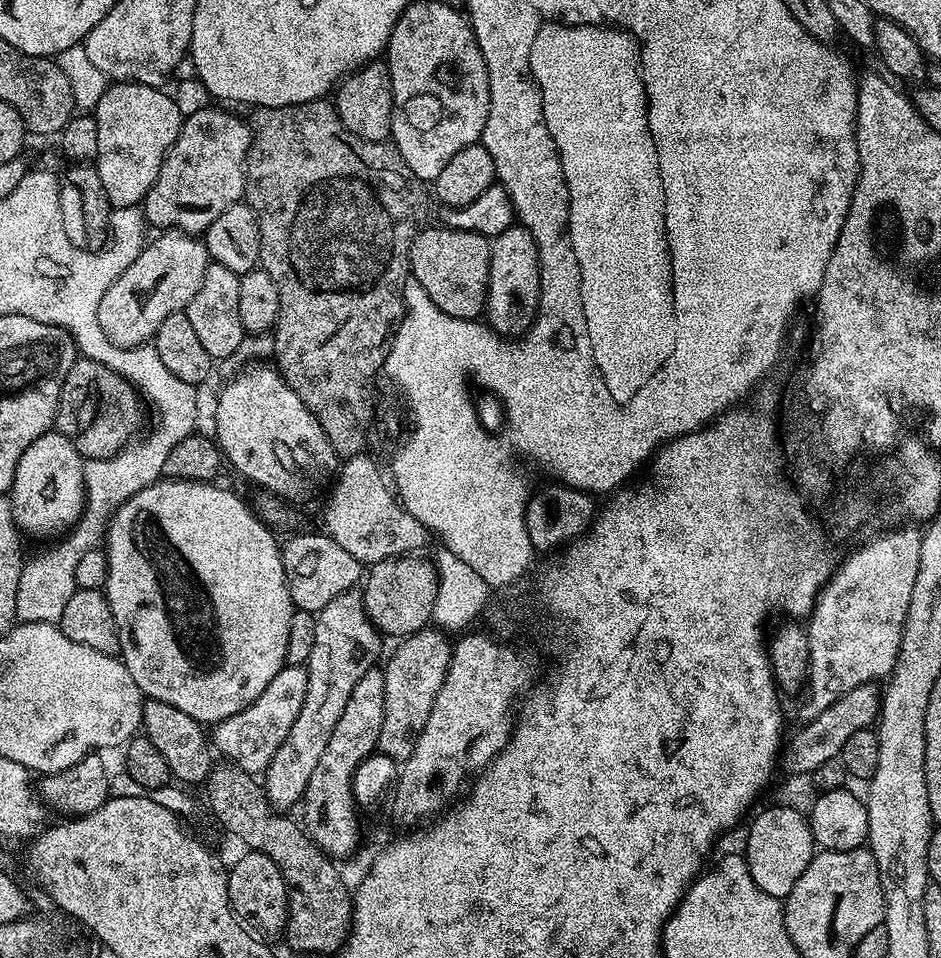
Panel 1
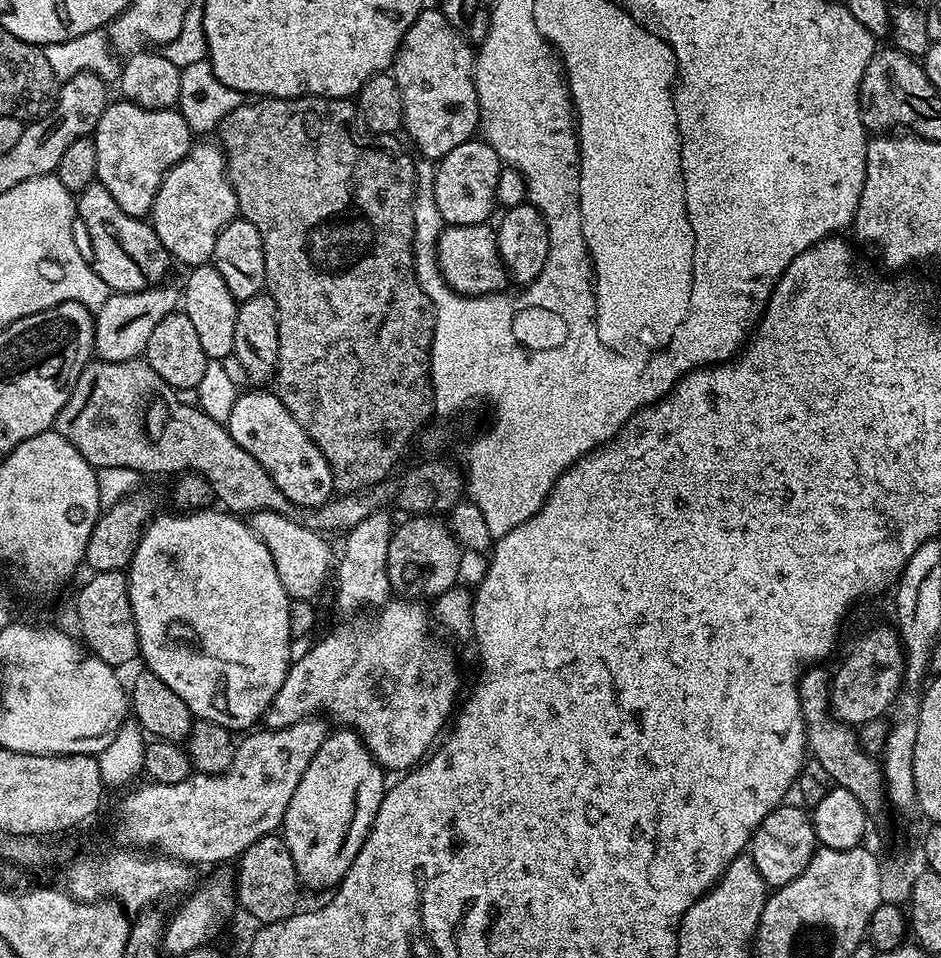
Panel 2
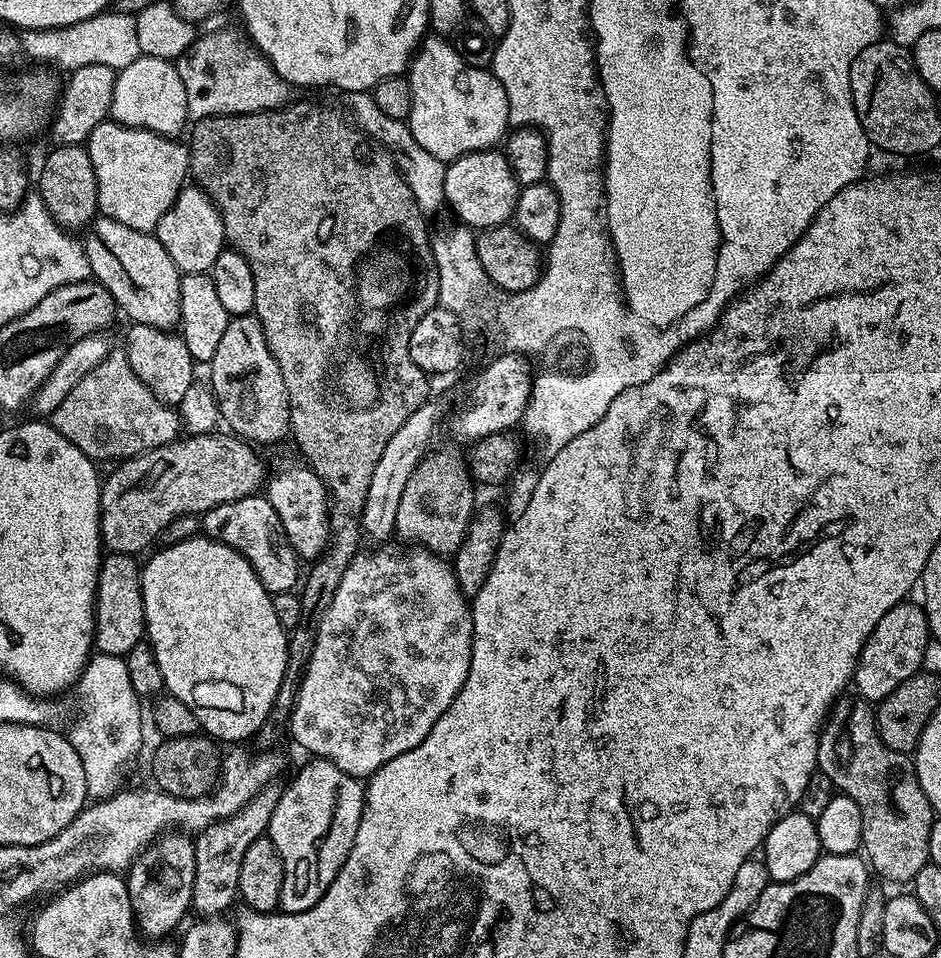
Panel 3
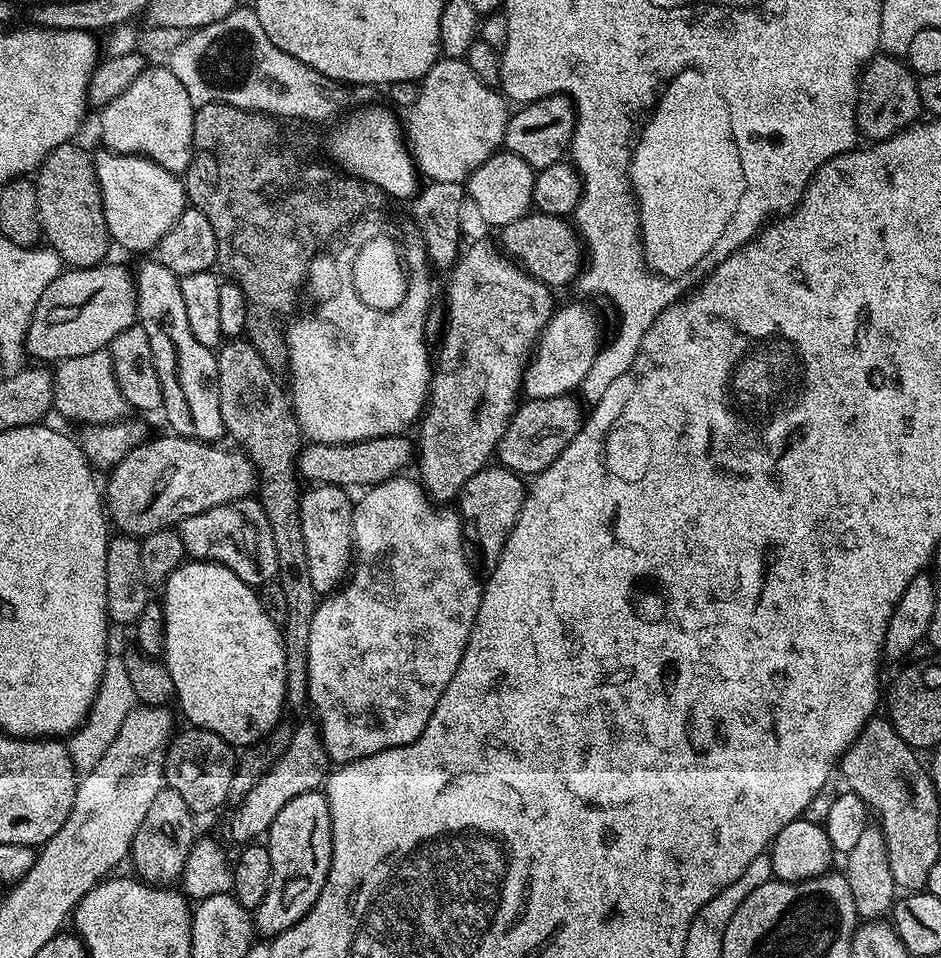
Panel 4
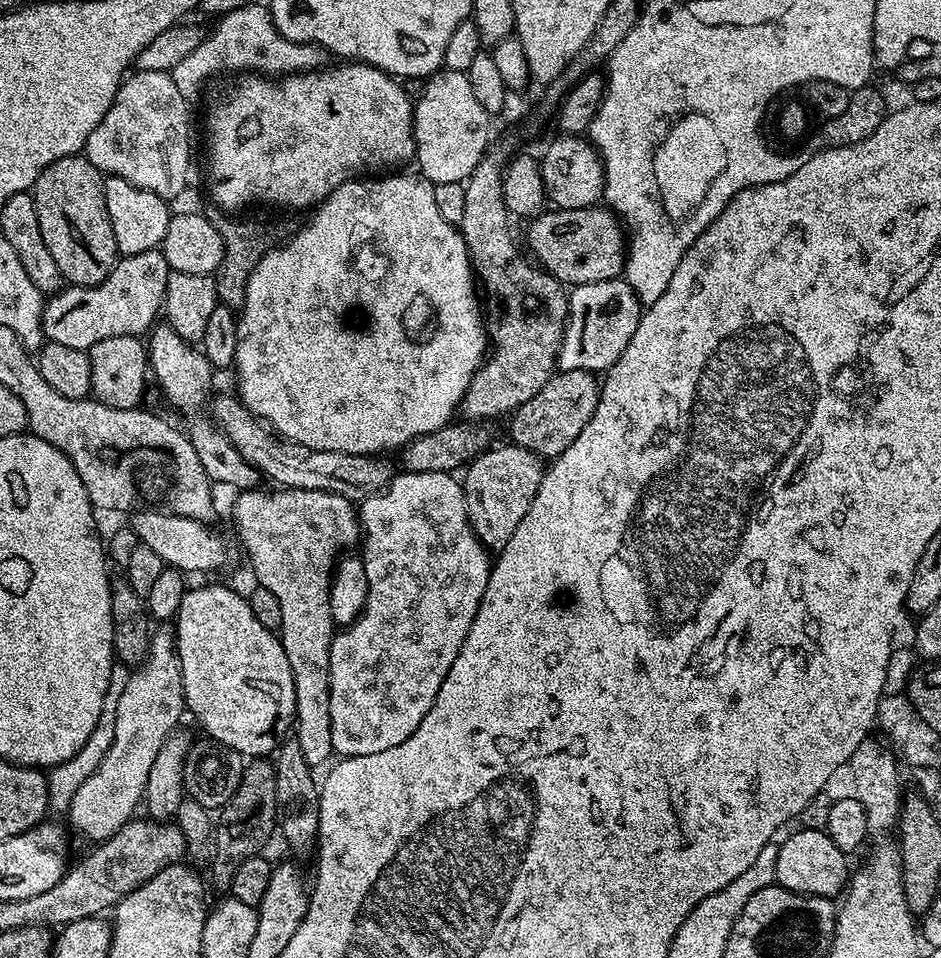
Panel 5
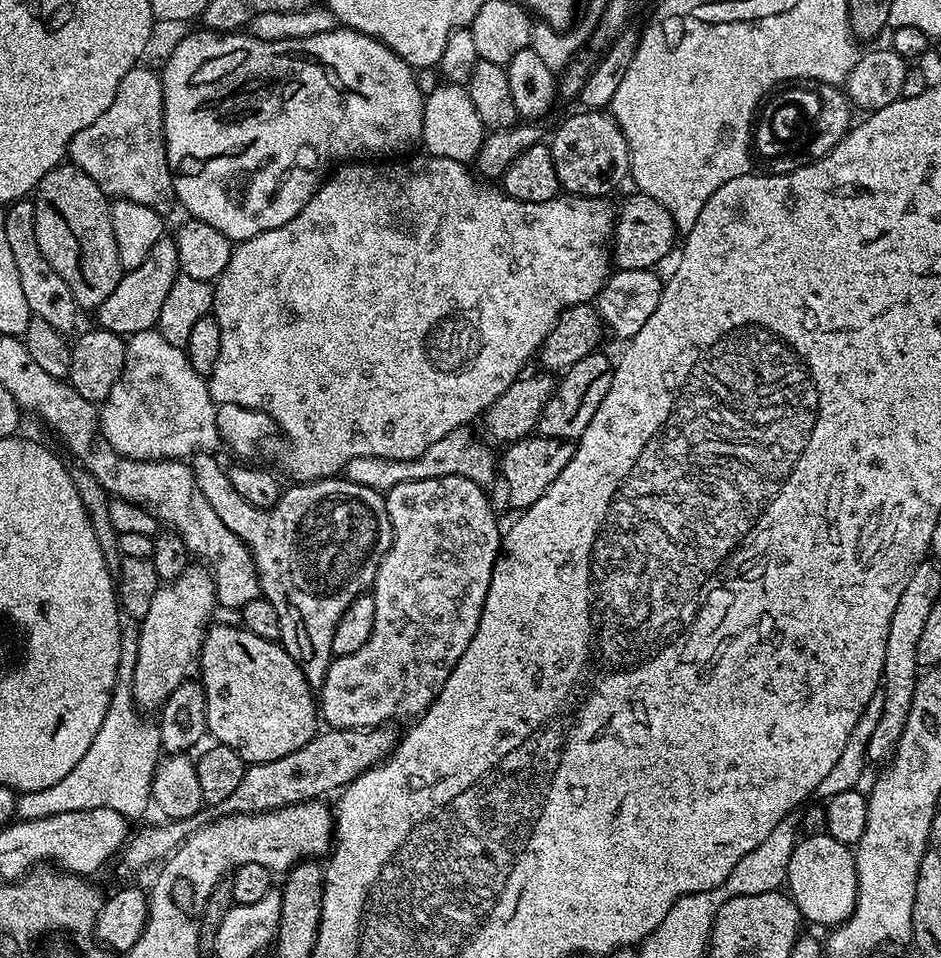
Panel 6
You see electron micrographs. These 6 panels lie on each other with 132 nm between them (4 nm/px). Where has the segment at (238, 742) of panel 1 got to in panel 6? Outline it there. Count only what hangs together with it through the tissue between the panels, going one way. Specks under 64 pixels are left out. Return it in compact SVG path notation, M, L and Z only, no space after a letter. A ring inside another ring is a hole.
M449 474L442 478L422 478L414 482L398 482L398 486L394 486L385 495L384 501L386 502L386 510L390 514L390 522L392 523L392 545L388 553L382 558L382 562L378 566L378 574L376 581L372 583L370 594L374 598L374 630L370 630L370 638L362 645L362 650L358 650L354 654L346 654L345 656L337 656L329 663L327 669L328 673L324 679L324 684L318 690L318 712L324 720L329 729L333 728L379 728L387 725L389 722L396 722L392 720L404 720L407 716L411 718L419 718L428 711L428 707L436 701L436 695L442 690L442 686L446 686L446 682L450 678L450 670L454 670L454 666L458 666L458 658L462 658L462 654L466 654L466 646L470 646L470 638L474 638L474 630L478 630L478 622L482 618L482 606L486 604L486 594L491 590L494 583L494 566L496 565L496 556L500 553L500 542L502 539L502 524L496 521L496 512L492 509L492 504L488 501L488 496L481 485L474 483L470 478L459 474Z

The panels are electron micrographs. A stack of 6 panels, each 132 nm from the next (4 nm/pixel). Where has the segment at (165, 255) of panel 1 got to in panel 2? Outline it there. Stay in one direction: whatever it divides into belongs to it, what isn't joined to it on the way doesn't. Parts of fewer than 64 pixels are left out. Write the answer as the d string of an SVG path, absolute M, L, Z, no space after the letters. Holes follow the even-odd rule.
M161 282L141 292L112 292L106 302L94 313L96 321L95 355L101 360L126 362L143 357L150 342L150 334L172 312L177 311L182 296L169 282Z

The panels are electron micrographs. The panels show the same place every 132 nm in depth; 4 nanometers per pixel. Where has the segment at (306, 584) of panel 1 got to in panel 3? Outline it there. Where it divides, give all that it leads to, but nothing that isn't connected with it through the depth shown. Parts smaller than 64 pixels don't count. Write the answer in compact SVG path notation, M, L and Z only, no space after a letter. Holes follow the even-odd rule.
M253 494L234 502L226 502L222 506L214 506L203 513L202 532L238 550L238 554L250 562L266 591L275 594L290 592L297 587L302 576L302 561L286 538L282 522L278 514L274 514L274 506L270 506L267 495Z

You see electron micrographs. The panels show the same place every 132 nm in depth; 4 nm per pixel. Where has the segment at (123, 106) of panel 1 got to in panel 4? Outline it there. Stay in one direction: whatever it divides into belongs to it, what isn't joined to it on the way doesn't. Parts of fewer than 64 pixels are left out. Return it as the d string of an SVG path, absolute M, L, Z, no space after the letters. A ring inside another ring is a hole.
M100 150L100 153L95 153L94 163L96 166L96 177L98 178L98 186L102 194L102 210L106 218L106 230L108 231L109 241L113 245L116 244L120 248L125 248L128 252L148 252L151 253L162 242L162 238L166 234L166 230L170 230L170 226L174 226L174 222L178 222L178 218L182 215L186 207L186 193L184 191L184 181L177 173L166 170L162 166L158 166L158 162L148 160L144 156L127 156L121 152L109 152Z

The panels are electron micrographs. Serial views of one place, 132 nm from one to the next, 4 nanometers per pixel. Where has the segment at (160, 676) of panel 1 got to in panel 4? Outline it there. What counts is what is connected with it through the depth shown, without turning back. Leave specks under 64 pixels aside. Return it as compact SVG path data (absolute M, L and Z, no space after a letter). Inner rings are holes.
M193 560L178 565L172 573L168 575L168 581L162 585L164 600L164 625L166 626L166 646L162 661L168 668L170 678L173 679L173 690L175 699L180 699L180 708L184 711L184 716L189 725L204 728L227 740L232 746L247 746L258 742L269 732L275 724L281 723L282 713L285 711L284 687L286 686L286 654L284 653L283 638L281 636L281 625L274 623L262 610L257 589L251 584L242 582L234 570L230 570L221 564L215 564L209 560Z

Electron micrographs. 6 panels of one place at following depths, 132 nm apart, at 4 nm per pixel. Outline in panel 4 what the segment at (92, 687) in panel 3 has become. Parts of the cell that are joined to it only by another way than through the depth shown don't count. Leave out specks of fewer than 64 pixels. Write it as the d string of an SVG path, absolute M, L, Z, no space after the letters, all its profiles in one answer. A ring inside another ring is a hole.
M116 654L109 655L107 662L104 663L102 680L90 710L80 727L66 740L70 762L76 767L77 773L83 774L94 770L94 766L102 762L102 754L106 754L106 750L110 750L110 742L118 738L118 730L122 730L122 722L126 722L126 714L130 714L137 704L138 701L123 659L119 655L116 657Z

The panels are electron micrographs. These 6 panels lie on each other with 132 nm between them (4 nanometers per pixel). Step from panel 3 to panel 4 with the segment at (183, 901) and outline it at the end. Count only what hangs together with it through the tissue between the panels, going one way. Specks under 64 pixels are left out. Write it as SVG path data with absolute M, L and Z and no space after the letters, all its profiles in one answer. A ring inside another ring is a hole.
M166 786L156 795L153 805L146 810L146 817L138 828L130 853L131 863L134 862L138 872L136 874L145 883L168 886L182 876L192 845L198 839L196 822L197 817L173 788Z

